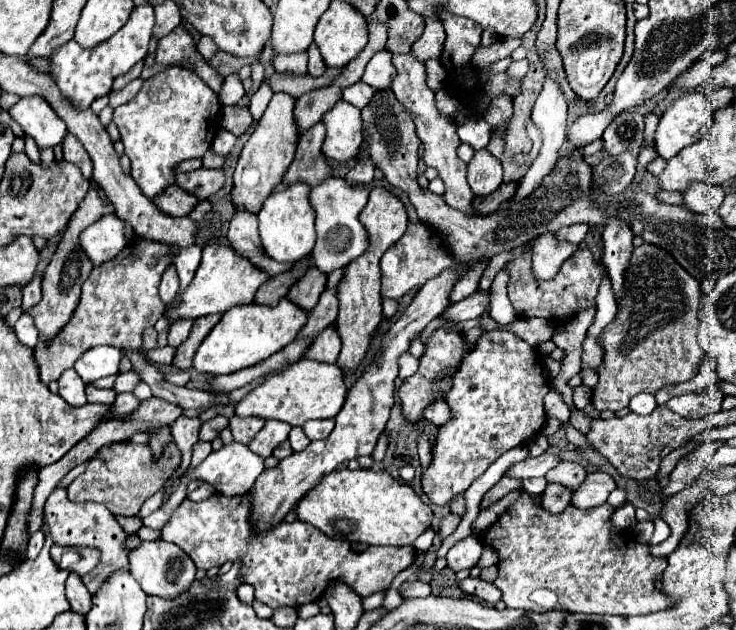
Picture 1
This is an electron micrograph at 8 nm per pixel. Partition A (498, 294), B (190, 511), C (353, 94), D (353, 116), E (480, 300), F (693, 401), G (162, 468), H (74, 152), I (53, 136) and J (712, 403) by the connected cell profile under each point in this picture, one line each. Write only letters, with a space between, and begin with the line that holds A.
A
B
C
D
E
F J
G
H
I

